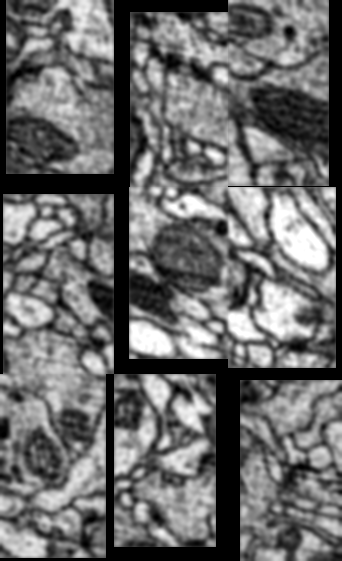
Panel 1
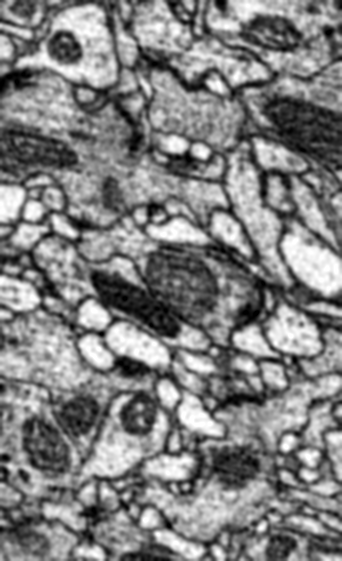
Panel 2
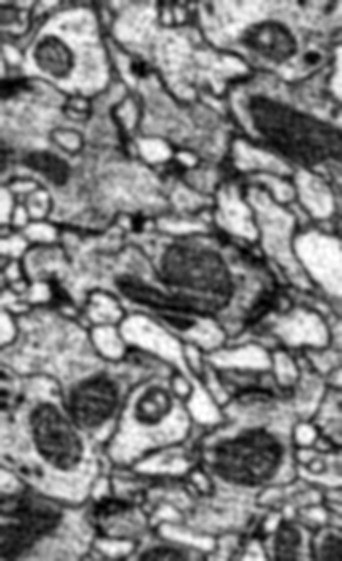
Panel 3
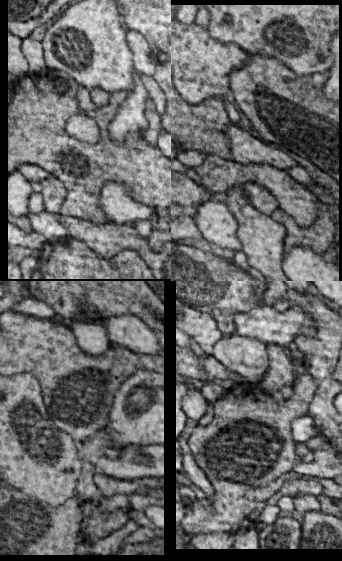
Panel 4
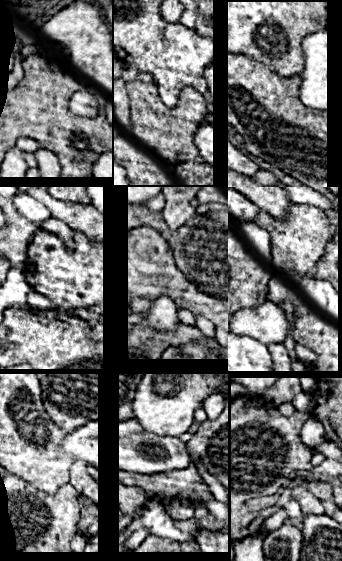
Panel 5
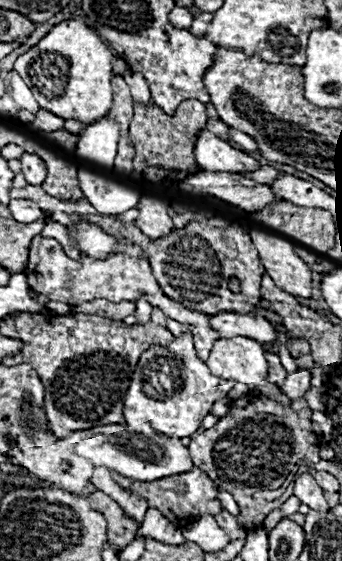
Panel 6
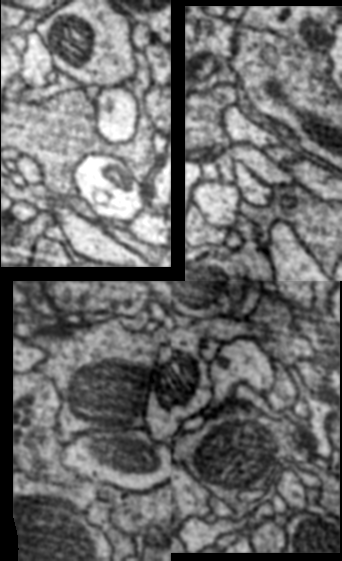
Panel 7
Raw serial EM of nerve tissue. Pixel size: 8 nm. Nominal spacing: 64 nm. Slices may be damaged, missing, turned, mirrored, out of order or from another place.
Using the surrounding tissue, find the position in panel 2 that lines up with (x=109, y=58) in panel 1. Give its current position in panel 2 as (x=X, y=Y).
(x=108, y=82)

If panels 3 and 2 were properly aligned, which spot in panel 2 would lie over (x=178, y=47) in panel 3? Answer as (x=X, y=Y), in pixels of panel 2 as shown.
(x=189, y=40)

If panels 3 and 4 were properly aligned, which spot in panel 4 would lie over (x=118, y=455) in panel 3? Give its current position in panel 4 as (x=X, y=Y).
(x=99, y=455)

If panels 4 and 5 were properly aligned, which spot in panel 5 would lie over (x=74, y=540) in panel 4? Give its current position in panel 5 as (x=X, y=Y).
(x=69, y=533)

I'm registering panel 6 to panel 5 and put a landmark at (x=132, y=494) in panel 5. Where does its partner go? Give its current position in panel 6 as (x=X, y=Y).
(x=137, y=499)

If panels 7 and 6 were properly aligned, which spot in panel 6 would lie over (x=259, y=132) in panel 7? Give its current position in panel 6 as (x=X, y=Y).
(x=225, y=150)

